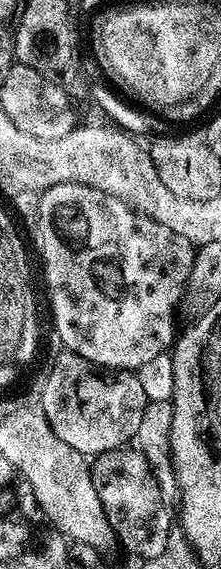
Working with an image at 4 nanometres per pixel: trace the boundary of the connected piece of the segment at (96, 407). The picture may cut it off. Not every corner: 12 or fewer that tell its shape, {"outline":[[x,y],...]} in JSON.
{"outline":[[57,355],[38,408],[85,456],[127,447],[149,404],[135,372]]}

